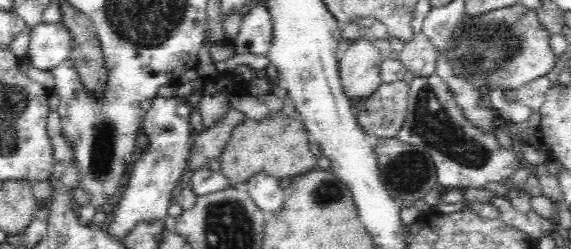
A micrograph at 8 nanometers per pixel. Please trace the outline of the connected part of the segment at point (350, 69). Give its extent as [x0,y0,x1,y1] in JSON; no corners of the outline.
[338,38,385,99]

